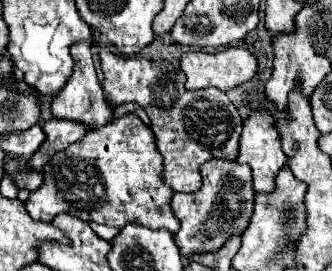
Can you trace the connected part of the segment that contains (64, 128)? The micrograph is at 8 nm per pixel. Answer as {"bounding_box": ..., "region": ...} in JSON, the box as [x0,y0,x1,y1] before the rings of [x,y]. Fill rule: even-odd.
{"bounding_box":[29,119,87,171],"region":[[[51,119],[43,125],[43,133],[47,133],[47,141],[43,143],[43,147],[39,147],[39,151],[29,157],[29,165],[33,165],[35,171],[41,171],[43,165],[57,153],[63,151],[65,147],[69,147],[73,141],[79,141],[87,131],[83,129],[83,125],[75,125],[73,121],[65,121],[65,119]]]}

